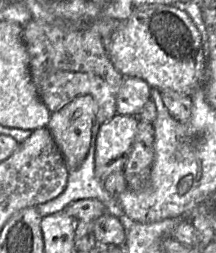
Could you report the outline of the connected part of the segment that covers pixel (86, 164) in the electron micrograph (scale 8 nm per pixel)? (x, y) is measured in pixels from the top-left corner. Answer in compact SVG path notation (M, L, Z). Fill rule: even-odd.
M100 124L92 126L89 151L81 166L69 171L68 181L64 191L57 197L36 206L41 217L62 212L70 203L81 199L97 199L106 208L106 213L121 217L123 212L116 198L104 188L103 183L95 176L95 146Z

